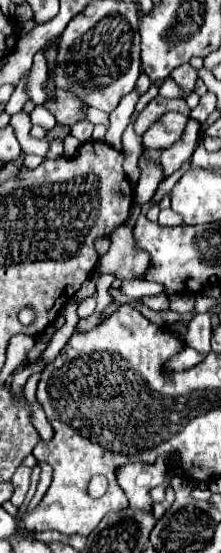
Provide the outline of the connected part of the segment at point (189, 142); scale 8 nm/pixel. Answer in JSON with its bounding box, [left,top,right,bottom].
[159,119,201,177]

